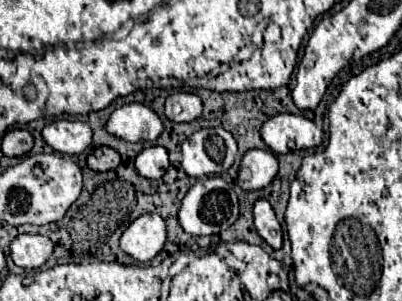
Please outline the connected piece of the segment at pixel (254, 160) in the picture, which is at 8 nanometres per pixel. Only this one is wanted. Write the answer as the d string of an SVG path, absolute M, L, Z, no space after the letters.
M247 150L241 168L239 168L239 178L237 184L243 190L261 190L277 174L277 158L271 150Z

